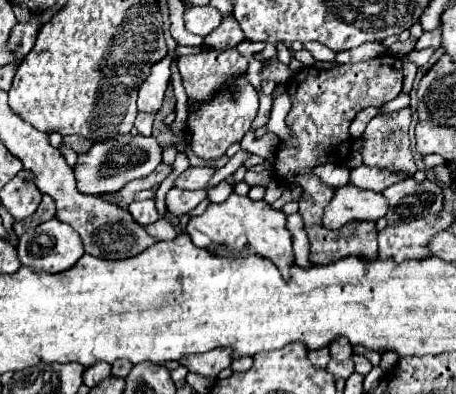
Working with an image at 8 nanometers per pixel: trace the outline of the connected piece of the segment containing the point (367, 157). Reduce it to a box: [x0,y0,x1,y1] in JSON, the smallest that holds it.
[359,109,417,175]

